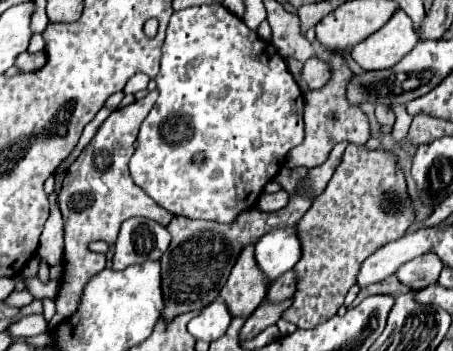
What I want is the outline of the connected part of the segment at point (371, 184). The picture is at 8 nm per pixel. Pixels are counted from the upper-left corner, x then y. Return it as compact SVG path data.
M349 145L325 191L297 223L303 255L295 265L295 301L283 313L283 319L309 329L333 317L343 305L347 291L357 283L361 263L385 243L403 237L413 219L415 209L407 195L399 159L383 149L371 151L365 145Z

